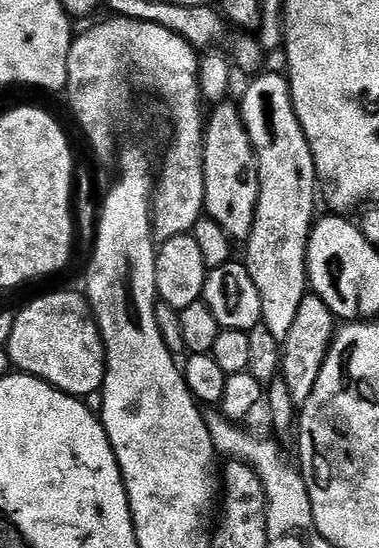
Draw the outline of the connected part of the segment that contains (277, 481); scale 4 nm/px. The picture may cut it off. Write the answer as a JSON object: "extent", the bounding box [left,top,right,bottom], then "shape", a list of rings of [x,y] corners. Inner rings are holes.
{"extent":[202,407,314,527],"shape":[[[207,407],[202,412],[216,452],[248,463],[256,469],[257,475],[263,481],[265,498],[268,501],[267,527],[309,527],[309,519],[314,519],[314,513],[304,476],[294,466],[292,468],[282,461],[278,447],[271,441],[258,440],[241,431],[238,428],[240,426],[226,418],[218,408],[208,409]]]}

